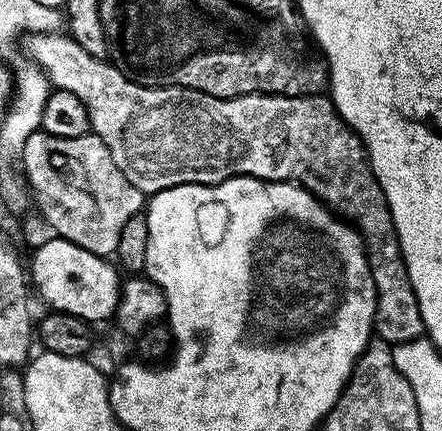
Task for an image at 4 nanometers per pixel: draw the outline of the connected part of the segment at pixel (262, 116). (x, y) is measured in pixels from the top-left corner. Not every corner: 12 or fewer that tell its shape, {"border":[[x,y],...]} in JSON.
{"border":[[67,33],[25,56],[151,197],[299,183],[355,227],[375,334],[425,334],[386,197],[327,94],[145,87]]}

